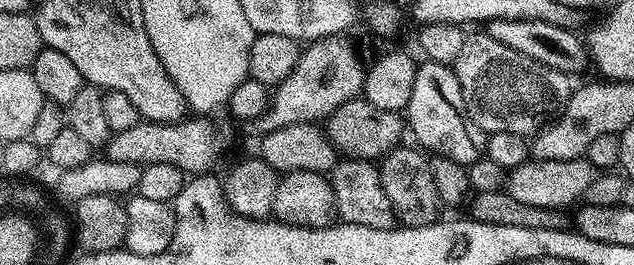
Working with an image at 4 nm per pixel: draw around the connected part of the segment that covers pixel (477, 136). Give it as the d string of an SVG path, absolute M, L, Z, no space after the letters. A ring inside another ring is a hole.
M425 62L418 67L415 87L411 89L411 102L407 109L407 128L411 136L413 132L414 138L418 140L416 143L433 156L451 158L451 162L459 162L466 166L485 156L487 133L469 117L469 111L463 102L463 90L459 86L459 78L448 64Z

